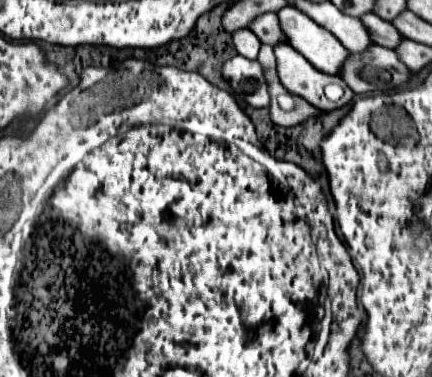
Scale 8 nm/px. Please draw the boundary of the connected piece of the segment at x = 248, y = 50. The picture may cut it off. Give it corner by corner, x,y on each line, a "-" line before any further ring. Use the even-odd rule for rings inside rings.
241,28
239,32
233,32
231,38
233,38
233,44
235,44
235,50
237,50
241,56
245,56
245,58
249,58
249,60
255,60
255,58
257,58
257,52
259,52
261,42
259,42
259,38
257,38
251,30

